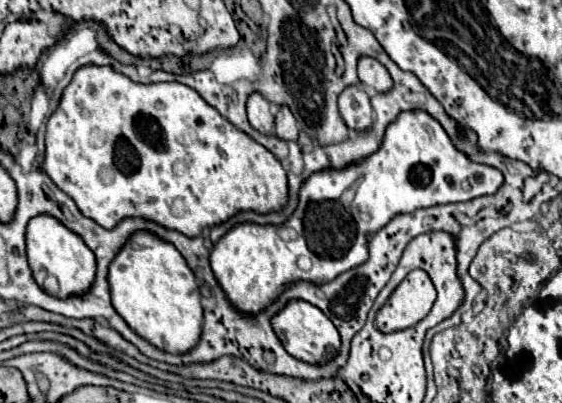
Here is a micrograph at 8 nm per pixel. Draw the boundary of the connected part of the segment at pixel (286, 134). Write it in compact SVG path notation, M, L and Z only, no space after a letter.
M279 107L275 115L275 137L281 141L297 141L299 137L299 127L295 117L291 115L289 107Z

